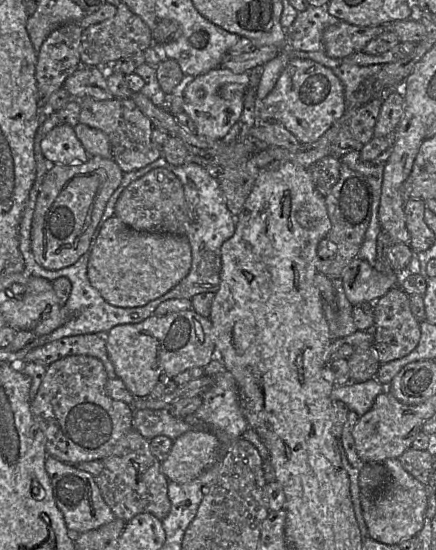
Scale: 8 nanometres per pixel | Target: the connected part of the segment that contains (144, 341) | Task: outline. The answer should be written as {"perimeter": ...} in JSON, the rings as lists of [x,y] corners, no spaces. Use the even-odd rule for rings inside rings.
{"perimeter":[[[193,309],[152,316],[135,324],[113,327],[105,336],[106,349],[116,376],[135,398],[150,395],[161,377],[173,379],[194,367],[204,368],[217,354],[212,323]]]}

